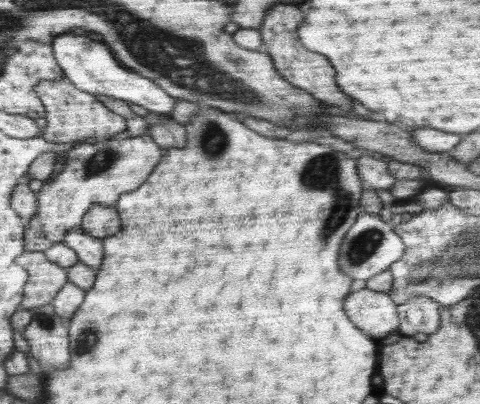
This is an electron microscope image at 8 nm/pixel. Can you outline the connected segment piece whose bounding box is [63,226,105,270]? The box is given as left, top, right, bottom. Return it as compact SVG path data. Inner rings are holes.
M80 226L73 227L63 240L63 244L76 251L79 262L84 262L86 266L98 270L102 264L102 259L105 257L103 250L102 239L93 238L82 231Z

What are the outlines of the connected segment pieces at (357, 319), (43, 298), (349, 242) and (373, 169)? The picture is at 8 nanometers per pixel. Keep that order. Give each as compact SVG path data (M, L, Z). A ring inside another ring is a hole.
M366 287L350 292L344 300L344 309L356 328L377 341L398 330L400 325L397 304L385 292L374 292Z
M26 252L26 256L22 256L20 264L26 268L26 272L30 272L30 284L25 284L26 300L22 299L22 308L18 308L18 310L31 310L51 304L56 298L58 291L69 282L68 270L50 261L45 256L45 252Z
M378 213L361 214L344 236L340 246L338 264L344 274L350 275L354 280L371 279L378 273L389 268L396 260L403 256L405 247L399 236L393 231L393 225L381 220Z
M370 154L360 156L356 160L356 169L358 169L361 182L364 182L364 189L369 189L370 191L388 191L397 181L388 172L387 162L376 159Z

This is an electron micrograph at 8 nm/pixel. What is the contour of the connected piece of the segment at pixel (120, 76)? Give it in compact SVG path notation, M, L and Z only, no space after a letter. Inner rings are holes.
M68 33L57 36L53 40L53 52L56 54L57 63L60 65L64 76L73 84L94 96L114 96L130 104L138 104L150 112L167 114L170 116L175 106L175 98L164 89L158 87L150 77L145 77L133 69L122 65L112 49L103 42L94 40L90 36Z

